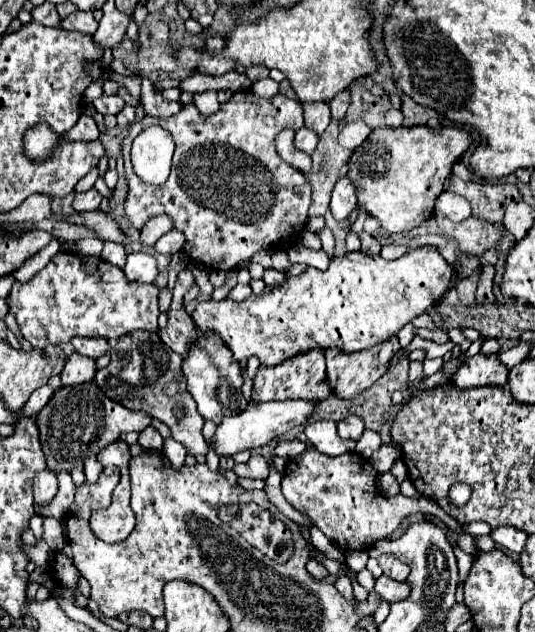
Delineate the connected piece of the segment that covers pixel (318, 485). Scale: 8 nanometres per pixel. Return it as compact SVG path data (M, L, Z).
M309 447L303 455L295 457L293 465L295 467L291 471L285 471L281 481L285 499L297 511L309 515L315 527L325 533L325 537L329 537L339 547L345 547L347 551L371 549L379 539L387 539L405 517L419 511L431 513L450 529L462 532L458 535L458 547L465 553L472 555L478 550L473 537L462 531L463 525L449 517L431 499L411 499L401 493L395 497L383 497L381 493L377 493L377 471L365 457L355 451L339 457L329 457L315 451L315 447Z

